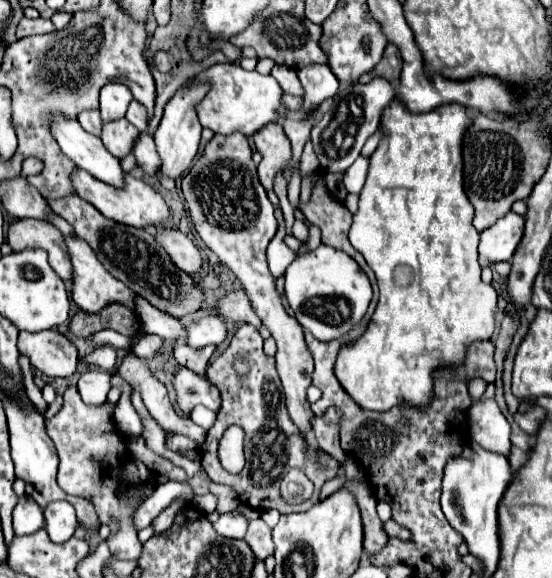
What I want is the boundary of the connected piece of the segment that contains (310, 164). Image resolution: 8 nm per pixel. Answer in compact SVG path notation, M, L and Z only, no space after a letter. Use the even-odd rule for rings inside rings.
M310 140L306 142L304 154L302 154L302 160L300 160L300 176L302 176L302 178L310 178L310 182L312 182L312 196L310 196L310 200L308 200L306 204L300 202L298 208L304 212L304 216L306 216L306 220L308 220L310 224L314 224L314 226L318 226L318 228L322 230L322 244L332 246L332 248L342 250L342 252L346 252L348 256L352 256L352 258L358 262L358 266L368 274L372 286L376 286L376 280L374 280L374 274L372 274L370 266L366 264L366 260L362 258L362 254L360 254L358 250L354 250L352 244L348 242L348 230L350 230L350 226L352 226L352 212L350 212L344 204L336 204L336 200L332 200L330 192L326 190L326 186L324 186L324 174L320 172L320 162L318 162L314 150L312 150L312 142L310 142Z

